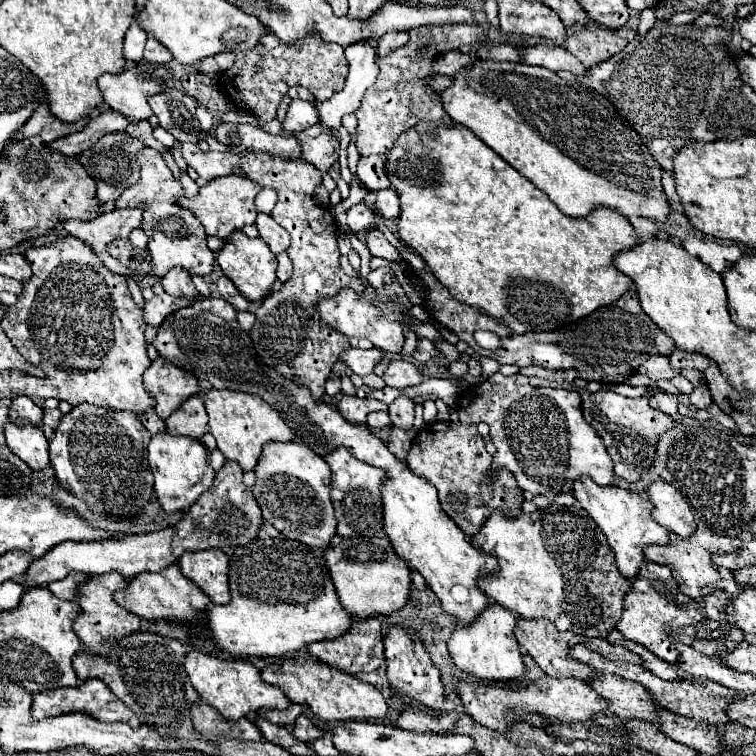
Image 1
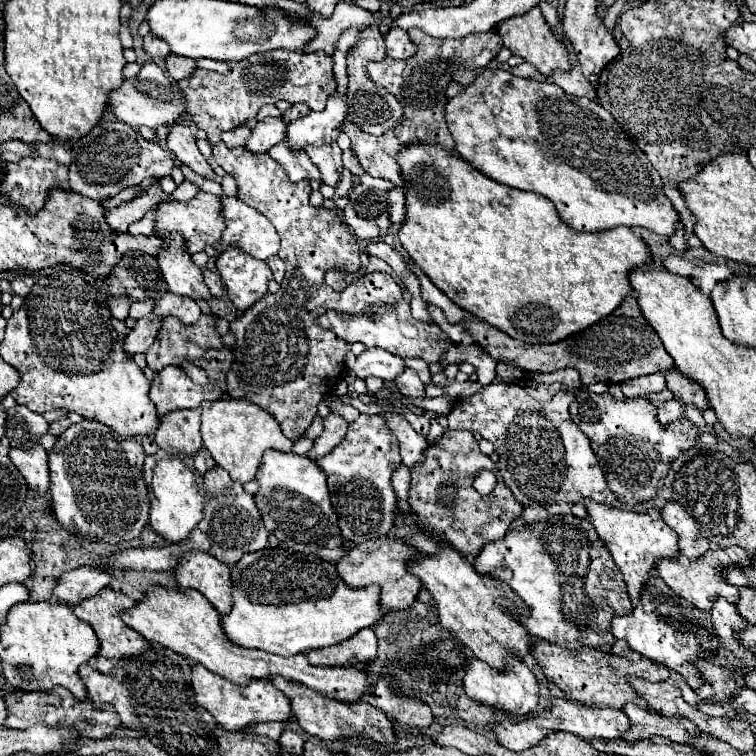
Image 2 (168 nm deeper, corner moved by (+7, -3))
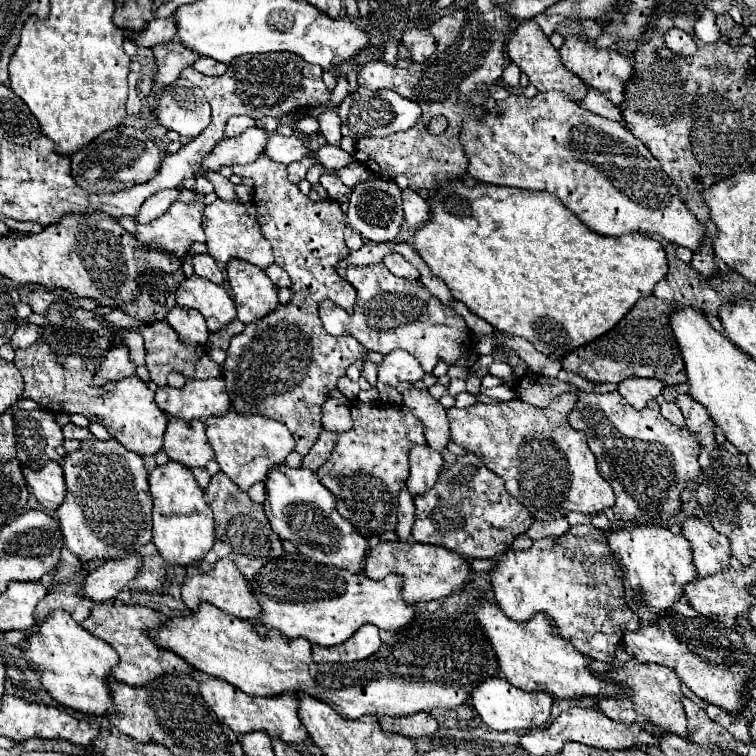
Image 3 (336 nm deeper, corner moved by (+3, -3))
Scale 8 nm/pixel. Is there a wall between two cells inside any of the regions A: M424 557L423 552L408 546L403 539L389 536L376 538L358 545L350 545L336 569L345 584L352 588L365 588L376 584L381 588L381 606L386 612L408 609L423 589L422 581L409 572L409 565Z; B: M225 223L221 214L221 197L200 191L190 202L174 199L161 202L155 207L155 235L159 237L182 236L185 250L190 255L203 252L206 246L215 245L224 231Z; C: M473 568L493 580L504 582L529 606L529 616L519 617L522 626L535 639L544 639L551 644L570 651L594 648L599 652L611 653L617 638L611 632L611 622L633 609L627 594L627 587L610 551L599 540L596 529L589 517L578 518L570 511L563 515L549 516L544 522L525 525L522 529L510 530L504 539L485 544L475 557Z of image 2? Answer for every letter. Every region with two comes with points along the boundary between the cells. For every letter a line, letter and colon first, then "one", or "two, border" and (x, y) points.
A: one
B: one
C: one

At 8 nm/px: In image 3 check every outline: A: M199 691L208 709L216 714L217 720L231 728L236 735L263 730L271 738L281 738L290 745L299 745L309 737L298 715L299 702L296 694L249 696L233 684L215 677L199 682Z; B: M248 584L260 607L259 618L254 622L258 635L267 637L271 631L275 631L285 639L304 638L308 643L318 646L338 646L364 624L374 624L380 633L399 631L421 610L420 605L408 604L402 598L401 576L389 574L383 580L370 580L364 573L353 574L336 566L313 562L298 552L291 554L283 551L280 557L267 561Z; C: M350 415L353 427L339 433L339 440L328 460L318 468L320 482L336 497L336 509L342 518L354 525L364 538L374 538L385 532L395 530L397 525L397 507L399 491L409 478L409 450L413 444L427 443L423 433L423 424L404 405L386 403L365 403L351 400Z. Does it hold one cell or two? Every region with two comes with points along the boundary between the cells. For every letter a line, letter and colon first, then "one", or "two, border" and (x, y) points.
A: one
B: one
C: one

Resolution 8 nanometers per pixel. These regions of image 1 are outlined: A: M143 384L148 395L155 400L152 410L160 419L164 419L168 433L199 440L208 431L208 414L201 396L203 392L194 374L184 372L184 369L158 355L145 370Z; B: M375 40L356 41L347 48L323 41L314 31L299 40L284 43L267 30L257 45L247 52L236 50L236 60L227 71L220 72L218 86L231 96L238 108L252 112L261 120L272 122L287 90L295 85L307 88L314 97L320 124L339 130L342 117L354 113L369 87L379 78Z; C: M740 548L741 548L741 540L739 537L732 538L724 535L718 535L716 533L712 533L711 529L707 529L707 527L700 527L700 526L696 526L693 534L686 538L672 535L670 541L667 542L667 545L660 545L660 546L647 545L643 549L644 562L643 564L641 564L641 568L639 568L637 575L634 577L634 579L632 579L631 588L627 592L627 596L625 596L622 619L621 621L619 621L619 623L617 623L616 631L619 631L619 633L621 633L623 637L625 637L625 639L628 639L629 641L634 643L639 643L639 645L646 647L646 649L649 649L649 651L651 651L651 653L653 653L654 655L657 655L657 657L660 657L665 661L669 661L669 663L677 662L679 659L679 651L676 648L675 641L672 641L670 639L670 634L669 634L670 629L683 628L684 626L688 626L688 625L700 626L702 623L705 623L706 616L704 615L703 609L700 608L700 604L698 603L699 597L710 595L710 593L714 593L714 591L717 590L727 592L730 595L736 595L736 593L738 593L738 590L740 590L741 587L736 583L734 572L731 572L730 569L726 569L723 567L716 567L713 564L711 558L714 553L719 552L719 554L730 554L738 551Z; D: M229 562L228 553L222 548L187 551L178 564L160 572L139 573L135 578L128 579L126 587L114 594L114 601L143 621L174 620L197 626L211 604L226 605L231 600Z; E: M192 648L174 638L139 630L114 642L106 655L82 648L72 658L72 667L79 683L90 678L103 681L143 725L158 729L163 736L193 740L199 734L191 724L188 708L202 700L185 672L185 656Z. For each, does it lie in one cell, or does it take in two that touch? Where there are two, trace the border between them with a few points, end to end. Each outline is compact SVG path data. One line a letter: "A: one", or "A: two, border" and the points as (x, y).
A: two, border (200, 395), (189, 396), (164, 419)
B: two, border (345, 48), (344, 55), (347, 61), (347, 74), (342, 88), (327, 100), (316, 102)
C: two, border (644, 560), (664, 564), (670, 571), (678, 588), (687, 596), (697, 600)
D: two, border (178, 564), (180, 572), (211, 603)
E: one

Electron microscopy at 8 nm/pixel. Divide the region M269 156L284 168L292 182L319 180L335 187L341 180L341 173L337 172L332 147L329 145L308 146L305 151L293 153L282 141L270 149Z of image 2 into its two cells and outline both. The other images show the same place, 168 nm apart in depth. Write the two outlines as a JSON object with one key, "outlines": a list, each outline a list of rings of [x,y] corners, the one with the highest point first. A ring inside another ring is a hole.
{"outlines":[[[[282,141],[270,149],[269,156],[273,158],[275,163],[280,164],[281,168],[284,168],[288,179],[292,182],[322,181],[320,170],[312,163],[306,151],[290,152],[286,143]]],[[[329,145],[308,146],[305,151],[312,163],[320,170],[322,182],[332,187],[337,186],[336,184],[341,180],[341,173],[337,172],[332,147]]]]}

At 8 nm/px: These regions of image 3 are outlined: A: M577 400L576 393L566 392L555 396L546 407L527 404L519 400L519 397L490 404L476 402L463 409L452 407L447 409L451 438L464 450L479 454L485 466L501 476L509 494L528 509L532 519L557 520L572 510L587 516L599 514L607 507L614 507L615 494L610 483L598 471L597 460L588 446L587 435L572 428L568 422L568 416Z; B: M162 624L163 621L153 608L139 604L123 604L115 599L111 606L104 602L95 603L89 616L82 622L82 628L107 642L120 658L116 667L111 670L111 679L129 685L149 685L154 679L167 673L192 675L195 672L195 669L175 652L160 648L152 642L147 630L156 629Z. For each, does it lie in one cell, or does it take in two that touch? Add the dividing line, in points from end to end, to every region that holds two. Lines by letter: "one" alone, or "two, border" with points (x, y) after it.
A: one
B: one

